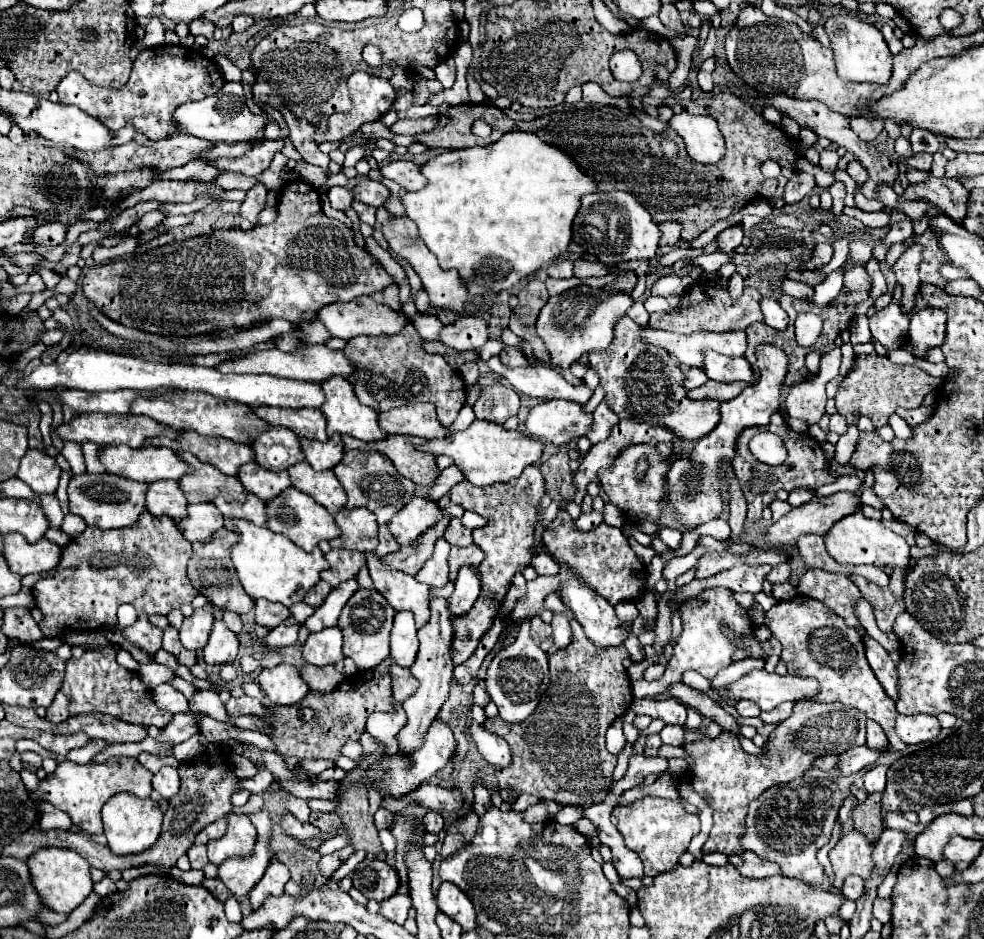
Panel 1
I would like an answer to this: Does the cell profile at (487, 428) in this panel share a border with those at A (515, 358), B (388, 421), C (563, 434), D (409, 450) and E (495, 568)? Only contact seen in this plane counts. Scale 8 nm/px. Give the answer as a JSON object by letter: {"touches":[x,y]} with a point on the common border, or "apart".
{"A":"apart","B":{"touches":[438,438]},"C":{"touches":[535,438]},"D":{"touches":[426,450]},"E":{"touches":[498,483]}}

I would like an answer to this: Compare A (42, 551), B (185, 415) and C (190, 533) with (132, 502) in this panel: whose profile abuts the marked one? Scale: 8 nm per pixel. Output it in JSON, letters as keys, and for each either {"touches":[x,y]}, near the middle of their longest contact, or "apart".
{"A":"apart","B":"apart","C":"apart"}

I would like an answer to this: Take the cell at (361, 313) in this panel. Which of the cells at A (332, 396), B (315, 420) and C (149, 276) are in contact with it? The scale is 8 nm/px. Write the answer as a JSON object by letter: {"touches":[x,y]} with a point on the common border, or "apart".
{"A":"apart","B":"apart","C":{"touches":[342,301]}}

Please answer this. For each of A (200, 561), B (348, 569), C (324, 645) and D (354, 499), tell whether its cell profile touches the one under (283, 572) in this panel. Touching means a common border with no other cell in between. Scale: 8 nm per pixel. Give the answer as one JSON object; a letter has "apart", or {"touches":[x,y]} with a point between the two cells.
{"A":{"touches":[236,570]},"B":{"touches":[327,567]},"C":"apart","D":"apart"}

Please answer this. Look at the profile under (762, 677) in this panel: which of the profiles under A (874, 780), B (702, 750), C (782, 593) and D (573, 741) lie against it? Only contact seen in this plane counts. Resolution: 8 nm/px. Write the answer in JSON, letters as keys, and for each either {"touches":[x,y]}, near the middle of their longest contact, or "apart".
{"A":"apart","B":{"touches":[804,699]},"C":"apart","D":"apart"}

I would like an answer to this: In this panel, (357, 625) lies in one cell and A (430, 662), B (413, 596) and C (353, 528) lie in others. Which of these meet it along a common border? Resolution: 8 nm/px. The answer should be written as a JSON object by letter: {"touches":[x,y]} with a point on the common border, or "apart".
{"A":"apart","B":{"touches":[385,599]},"C":"apart"}

